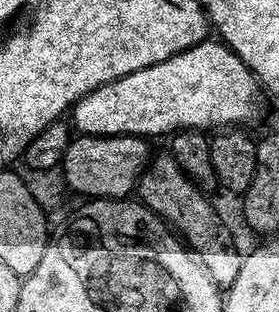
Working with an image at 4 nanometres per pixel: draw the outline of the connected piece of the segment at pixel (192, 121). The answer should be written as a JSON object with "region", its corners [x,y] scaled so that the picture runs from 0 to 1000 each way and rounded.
{"region":[[[738,119],[710,144],[652,170],[624,170],[624,183],[595,196],[566,196],[566,208],[538,208],[523,221],[452,234],[452,247],[423,247],[308,298],[251,346],[251,372],[258,369],[251,394],[269,417],[276,407],[287,433],[498,433],[505,439],[591,433],[602,439],[638,420],[746,426],[763,413],[832,413],[849,401],[889,401],[875,394],[910,391],[932,369],[932,304],[939,308],[932,260],[875,205],[867,183],[832,167],[832,154],[814,138]]]}

